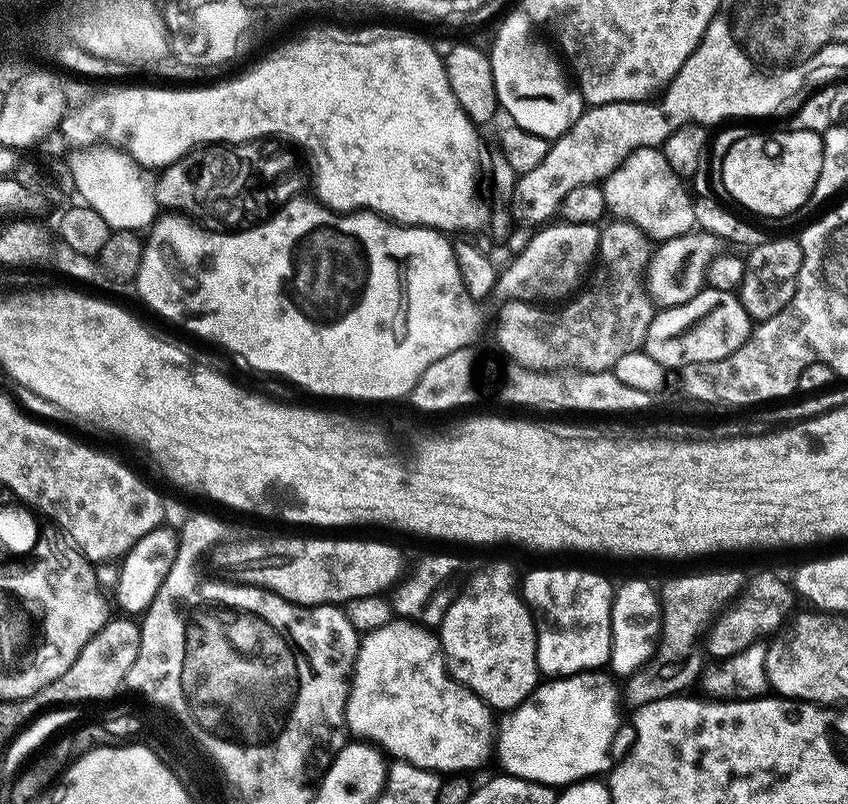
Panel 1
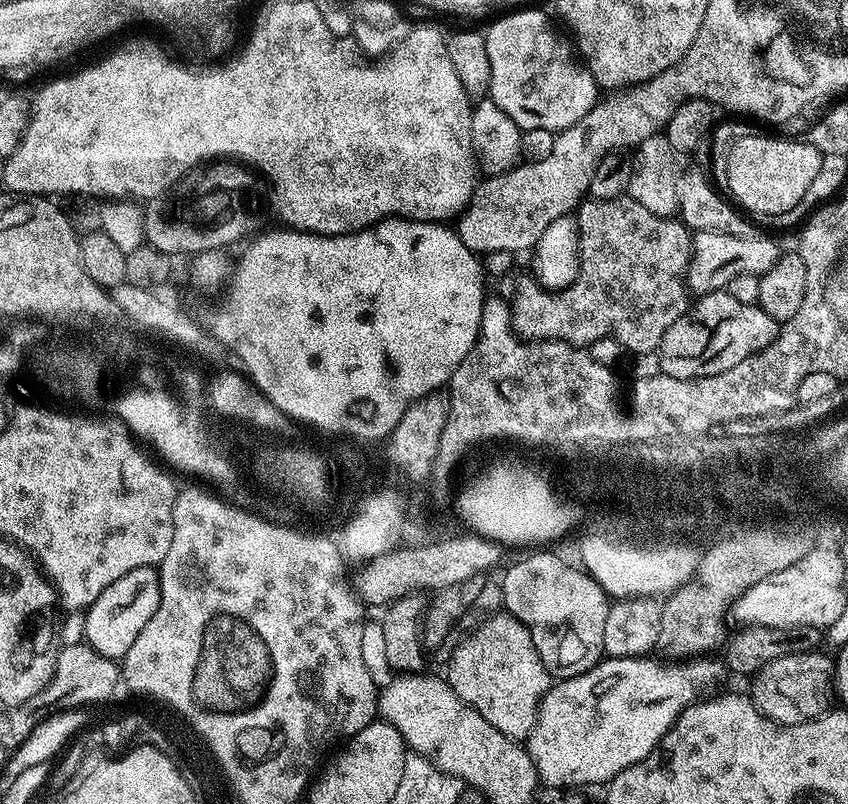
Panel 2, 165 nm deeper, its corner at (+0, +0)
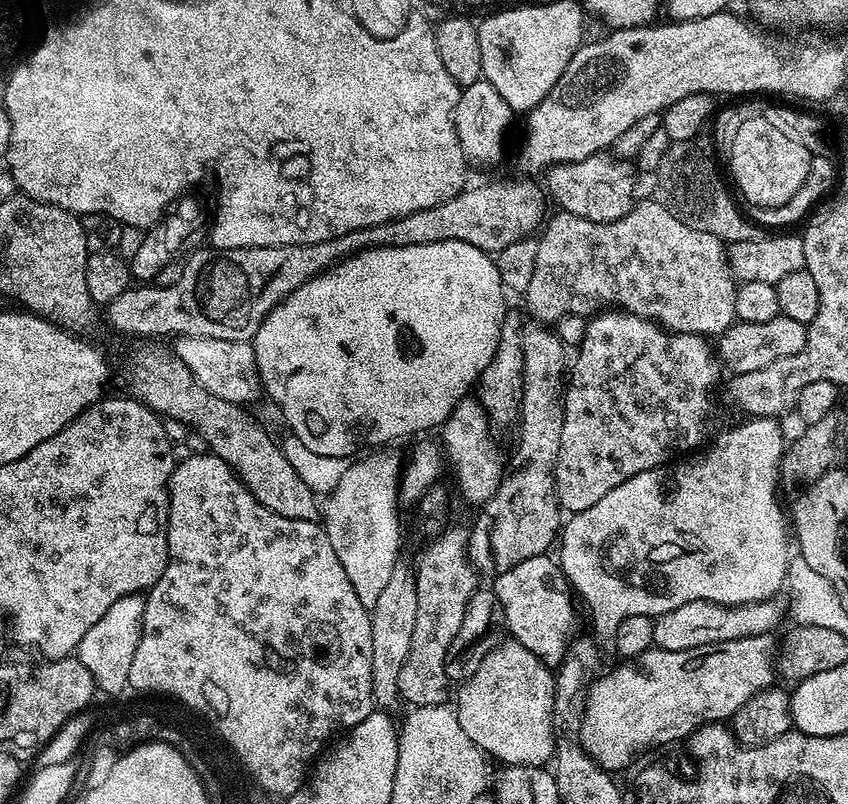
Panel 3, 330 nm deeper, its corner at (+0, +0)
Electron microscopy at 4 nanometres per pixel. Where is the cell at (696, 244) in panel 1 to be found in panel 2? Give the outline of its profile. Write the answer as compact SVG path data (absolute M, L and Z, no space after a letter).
M698 232L692 238L692 263L686 278L693 293L719 292L727 289L730 278L738 278L738 274L760 277L778 262L781 255L782 248L764 234L757 234L754 238L734 238L734 234Z

